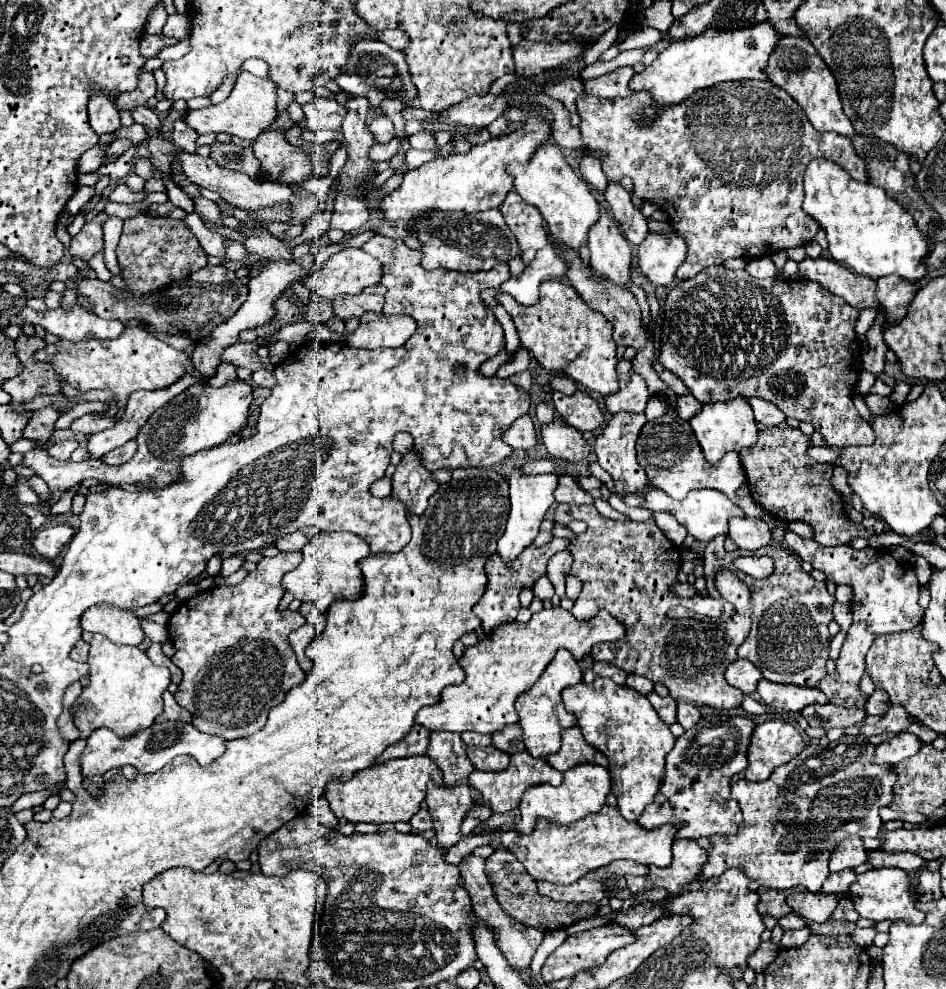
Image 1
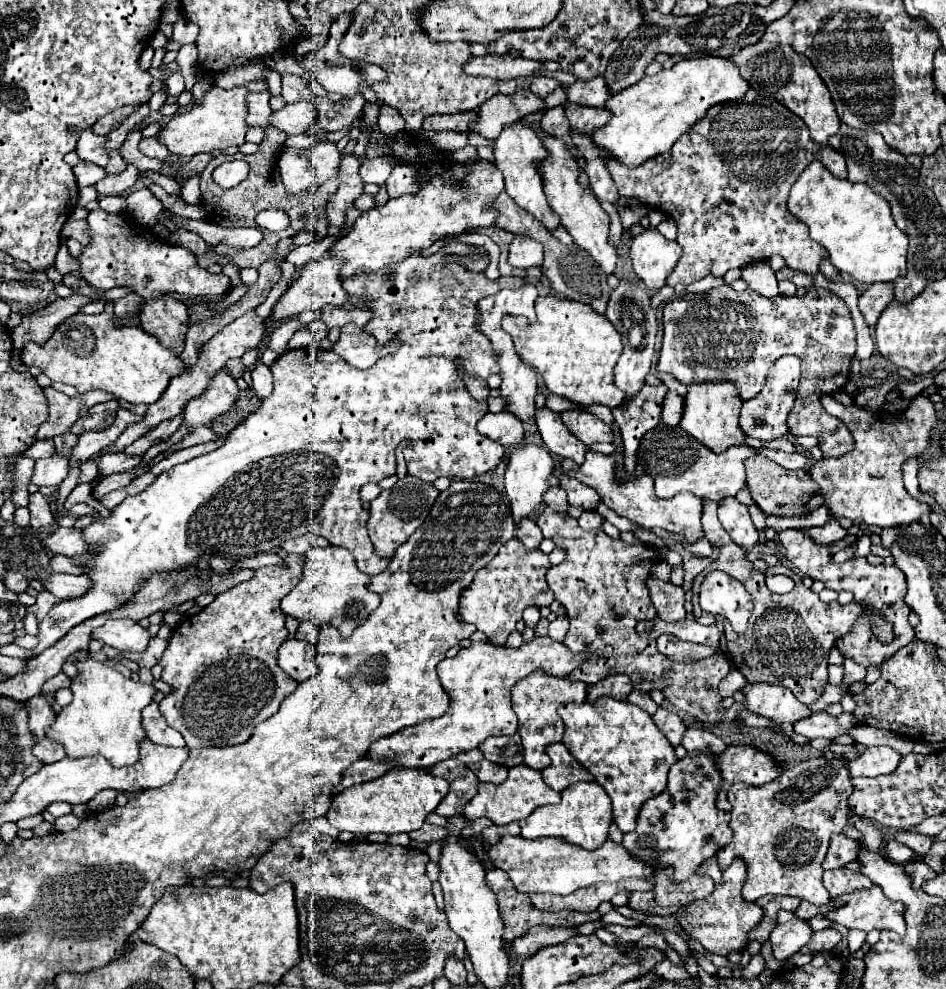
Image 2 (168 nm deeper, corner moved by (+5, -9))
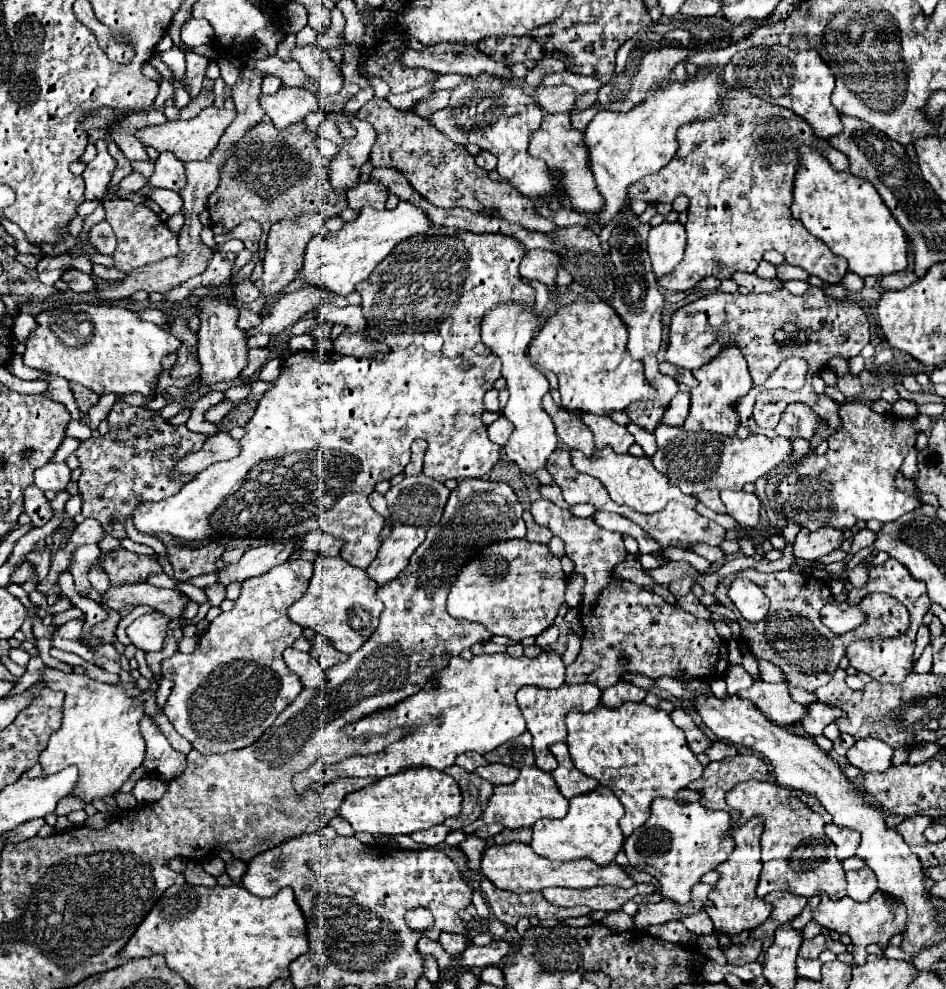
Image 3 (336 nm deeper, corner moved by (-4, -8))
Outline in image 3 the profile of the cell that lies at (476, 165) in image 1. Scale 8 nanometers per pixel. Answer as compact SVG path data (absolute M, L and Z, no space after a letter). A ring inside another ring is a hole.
M400 202L394 210L374 210L370 206L362 208L358 218L352 224L346 224L338 234L328 234L328 236L314 236L304 252L304 268L298 276L304 276L306 282L316 284L316 286L326 286L328 290L340 294L340 296L348 296L352 292L352 288L366 280L370 276L370 272L402 242L408 240L410 236L416 234L426 234L432 228L432 220L426 216L426 212L410 202Z

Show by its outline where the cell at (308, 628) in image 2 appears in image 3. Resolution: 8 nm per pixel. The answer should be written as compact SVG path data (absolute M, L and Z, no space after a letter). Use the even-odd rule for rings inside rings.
M320 634L314 636L314 640L312 640L312 648L310 648L310 654L320 662L320 666L322 666L324 670L328 670L330 666L334 666L334 664L338 664L338 662L344 662L344 660L348 658L346 654L338 652L336 648L332 648L332 642L326 640L326 636L322 638Z

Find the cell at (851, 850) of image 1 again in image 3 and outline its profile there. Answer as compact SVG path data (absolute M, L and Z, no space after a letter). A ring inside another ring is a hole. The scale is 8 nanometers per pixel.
M826 824L824 832L830 836L830 840L834 842L836 850L838 850L838 860L846 860L850 856L854 856L856 848L860 846L860 836L854 830L848 828L838 828L836 824Z

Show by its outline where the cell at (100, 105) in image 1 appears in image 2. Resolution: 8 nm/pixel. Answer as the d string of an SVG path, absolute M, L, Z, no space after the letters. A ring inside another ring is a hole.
M91 129L81 131L81 137L77 141L75 151L83 163L93 163L93 165L105 167L109 161L109 155L105 151L105 137L95 135Z

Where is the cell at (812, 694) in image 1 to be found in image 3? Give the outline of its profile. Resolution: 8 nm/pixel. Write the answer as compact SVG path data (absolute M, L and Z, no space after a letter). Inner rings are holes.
M758 680L750 688L738 692L738 696L752 700L754 706L768 716L768 720L774 720L774 724L794 724L808 714L806 706L792 700L786 682L768 684Z

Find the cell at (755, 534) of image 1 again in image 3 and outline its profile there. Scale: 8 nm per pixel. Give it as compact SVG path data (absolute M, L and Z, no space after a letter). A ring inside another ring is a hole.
M726 490L720 492L722 502L728 508L728 514L742 526L748 528L756 528L760 524L760 500L754 494L748 494L744 490L734 492L734 490Z

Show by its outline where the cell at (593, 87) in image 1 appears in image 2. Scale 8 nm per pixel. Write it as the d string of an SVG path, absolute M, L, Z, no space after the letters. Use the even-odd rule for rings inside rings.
M597 77L591 81L575 81L571 85L563 85L565 95L571 103L589 105L589 107L601 107L609 99L609 91L605 85L605 79Z

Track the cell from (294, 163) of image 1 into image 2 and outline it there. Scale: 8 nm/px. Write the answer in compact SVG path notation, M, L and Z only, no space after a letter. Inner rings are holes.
M265 89L261 93L251 91L247 95L247 127L269 127L269 107L271 93Z

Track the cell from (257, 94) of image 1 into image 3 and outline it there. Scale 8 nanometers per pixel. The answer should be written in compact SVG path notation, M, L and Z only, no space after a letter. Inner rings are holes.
M206 106L196 118L192 120L176 120L176 122L164 122L160 126L146 126L138 132L138 140L144 146L152 146L158 152L174 152L182 162L190 162L190 160L206 160L212 150L218 146L220 136L224 134L224 130L230 126L230 122L236 118L236 108L228 110L228 108L216 108Z

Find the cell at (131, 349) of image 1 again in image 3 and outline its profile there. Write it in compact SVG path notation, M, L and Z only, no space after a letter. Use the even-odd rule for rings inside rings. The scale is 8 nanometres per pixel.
M70 304L62 308L54 308L36 316L38 328L30 332L26 340L24 364L30 368L38 368L50 374L58 374L70 382L78 382L96 394L142 394L146 398L154 398L152 384L162 372L162 358L176 352L180 348L180 340L172 336L168 330L140 320L132 310L108 304Z

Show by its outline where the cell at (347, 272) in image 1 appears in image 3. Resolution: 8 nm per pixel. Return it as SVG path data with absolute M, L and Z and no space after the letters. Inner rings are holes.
M304 284L302 288L280 296L272 308L270 316L262 318L262 322L248 332L248 336L254 334L280 334L288 326L296 324L304 314L310 310L316 310L320 304L338 304L346 306L348 300L344 296L338 296L330 292L328 288L314 286L314 284Z

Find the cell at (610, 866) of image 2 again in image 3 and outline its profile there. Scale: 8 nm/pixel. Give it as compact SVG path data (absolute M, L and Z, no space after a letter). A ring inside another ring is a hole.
M508 842L508 844L494 844L484 850L480 860L482 874L500 890L510 890L516 894L530 892L530 890L544 890L548 886L562 886L562 888L594 888L594 886L618 886L618 888L632 888L636 882L626 872L624 866L612 862L608 866L600 866L592 860L572 860L572 862L558 862L546 860L532 852L532 848L524 842Z

